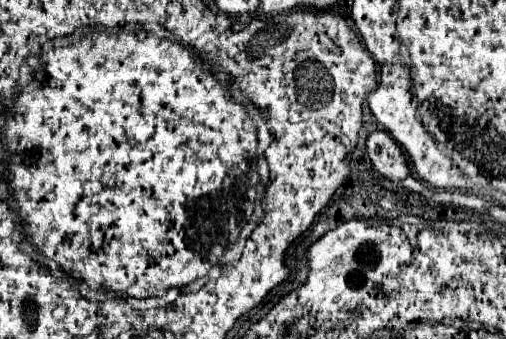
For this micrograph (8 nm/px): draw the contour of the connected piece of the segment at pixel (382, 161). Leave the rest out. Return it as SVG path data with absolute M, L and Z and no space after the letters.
M375 131L367 137L367 153L373 167L393 183L401 183L411 191L421 191L425 185L411 177L407 161L387 131Z

